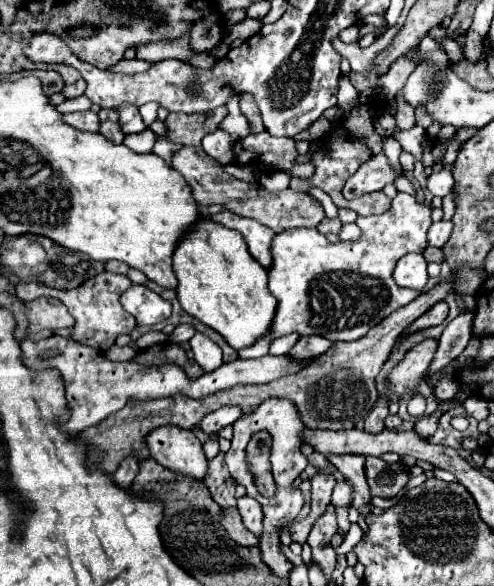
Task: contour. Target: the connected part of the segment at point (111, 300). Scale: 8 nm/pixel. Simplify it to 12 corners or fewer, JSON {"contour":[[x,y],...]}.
{"contour":[[102,271],[60,291],[18,283],[20,299],[60,299],[72,339],[106,351],[136,327],[120,305],[132,285]]}

